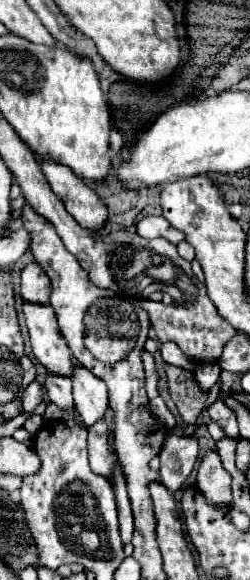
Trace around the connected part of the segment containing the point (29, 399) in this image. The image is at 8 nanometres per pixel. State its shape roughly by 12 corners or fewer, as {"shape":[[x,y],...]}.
{"shape":[[32,381],[22,397],[24,413],[30,415],[44,401],[38,381]]}

